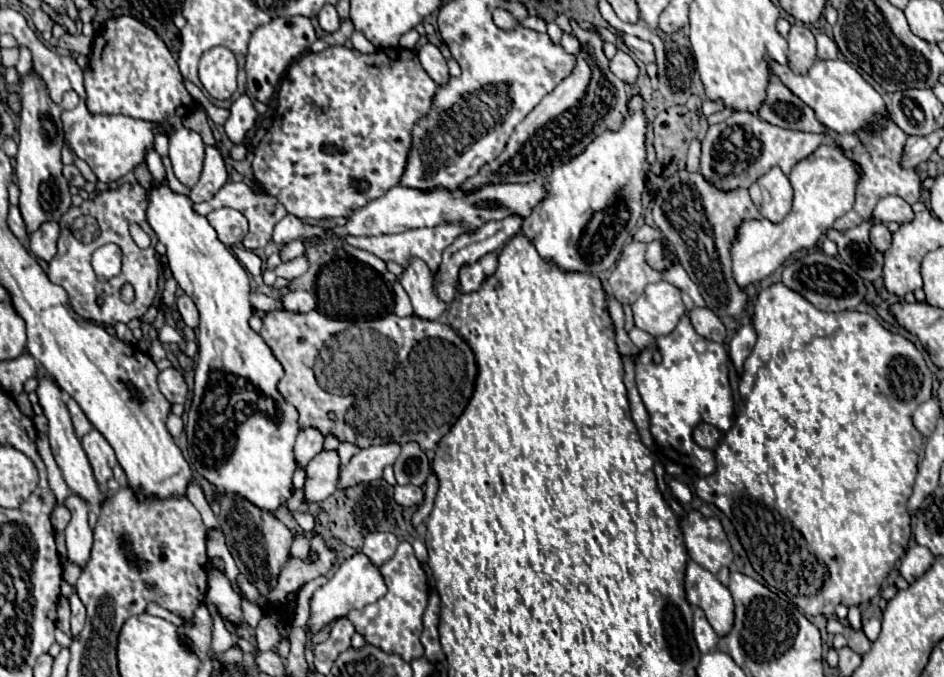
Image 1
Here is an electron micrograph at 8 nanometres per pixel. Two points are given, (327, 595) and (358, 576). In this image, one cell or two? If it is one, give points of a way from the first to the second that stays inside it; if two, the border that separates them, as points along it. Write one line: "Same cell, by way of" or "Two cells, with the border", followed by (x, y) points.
Same cell, by way of (333, 592)

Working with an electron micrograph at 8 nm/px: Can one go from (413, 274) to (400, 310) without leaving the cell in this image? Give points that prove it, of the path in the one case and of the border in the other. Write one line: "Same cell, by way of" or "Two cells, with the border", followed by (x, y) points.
Two cells, with the border (397, 281), (402, 284), (402, 288), (406, 290), (406, 294), (410, 297), (414, 308), (414, 315)

